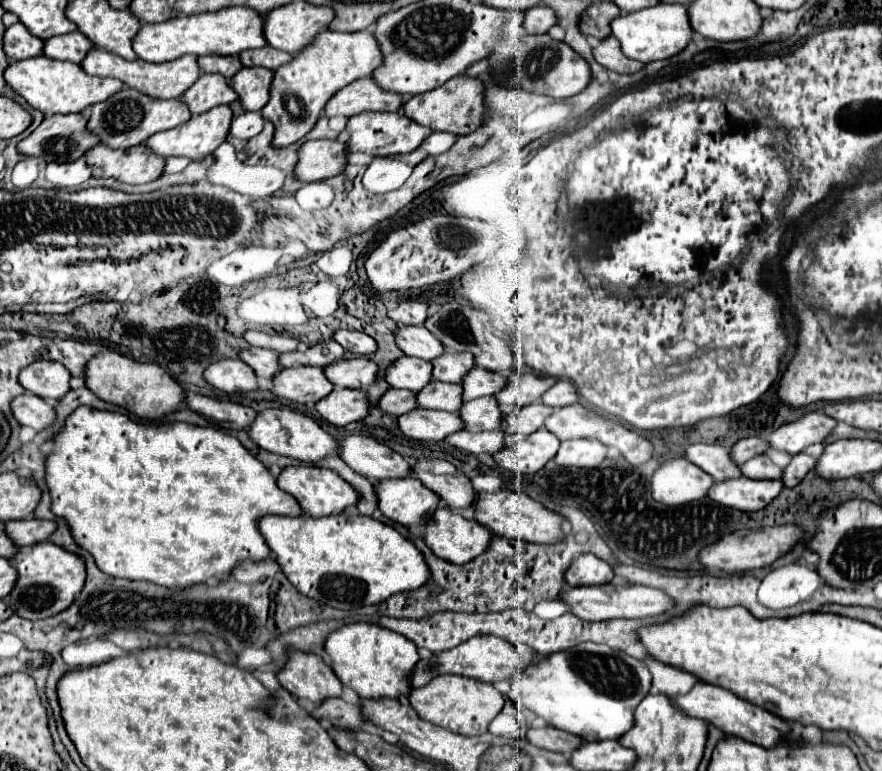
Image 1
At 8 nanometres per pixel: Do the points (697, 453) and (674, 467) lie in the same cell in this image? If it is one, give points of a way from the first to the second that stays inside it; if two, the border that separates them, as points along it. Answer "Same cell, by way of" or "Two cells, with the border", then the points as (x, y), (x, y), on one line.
Two cells, with the border (684, 457), (687, 457), (694, 465), (702, 468), (707, 474), (710, 474), (714, 481)

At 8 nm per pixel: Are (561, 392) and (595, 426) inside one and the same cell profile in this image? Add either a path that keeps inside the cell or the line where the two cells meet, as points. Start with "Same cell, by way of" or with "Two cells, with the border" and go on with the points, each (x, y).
Two cells, with the border (554, 409), (563, 406), (570, 406), (571, 404), (577, 403)

